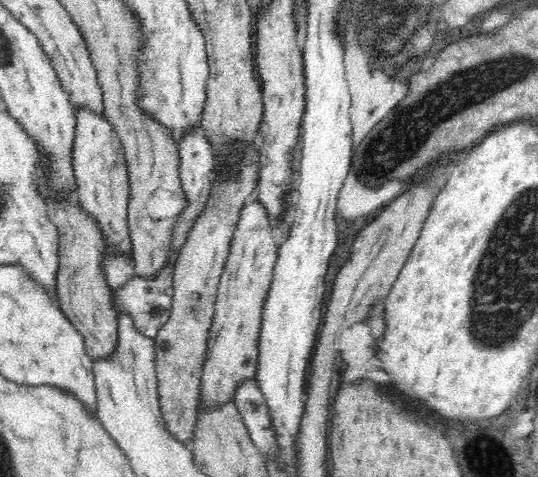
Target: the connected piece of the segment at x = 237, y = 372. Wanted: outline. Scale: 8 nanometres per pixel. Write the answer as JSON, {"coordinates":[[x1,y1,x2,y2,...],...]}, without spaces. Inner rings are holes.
{"coordinates":[[255,196,253,202,245,204,241,208,241,216,237,222,230,251,223,267,221,280,218,284,214,317,207,339,207,354,203,363,199,406,202,408,217,408,225,402,231,402,235,396,235,390,241,382,256,378,258,369,258,347,262,324,262,310,267,298,268,290,273,278,274,266,278,257,278,247,273,241,273,226,268,217,265,207]]}

